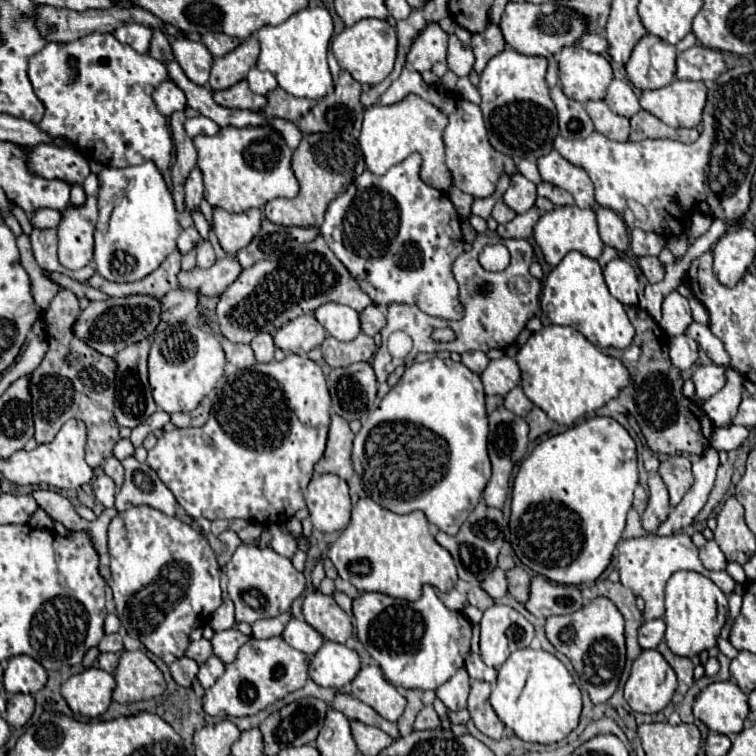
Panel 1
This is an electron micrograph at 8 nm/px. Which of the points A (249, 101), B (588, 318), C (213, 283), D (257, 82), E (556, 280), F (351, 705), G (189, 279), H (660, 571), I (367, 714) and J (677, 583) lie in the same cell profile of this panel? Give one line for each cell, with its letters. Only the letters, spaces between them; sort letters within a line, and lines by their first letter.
A
B E
C G
D
F I
H
J

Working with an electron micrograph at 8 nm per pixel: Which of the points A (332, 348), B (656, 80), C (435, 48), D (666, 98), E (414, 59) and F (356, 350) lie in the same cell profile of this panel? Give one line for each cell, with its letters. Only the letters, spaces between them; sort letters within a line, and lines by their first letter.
A F
B
C E
D

